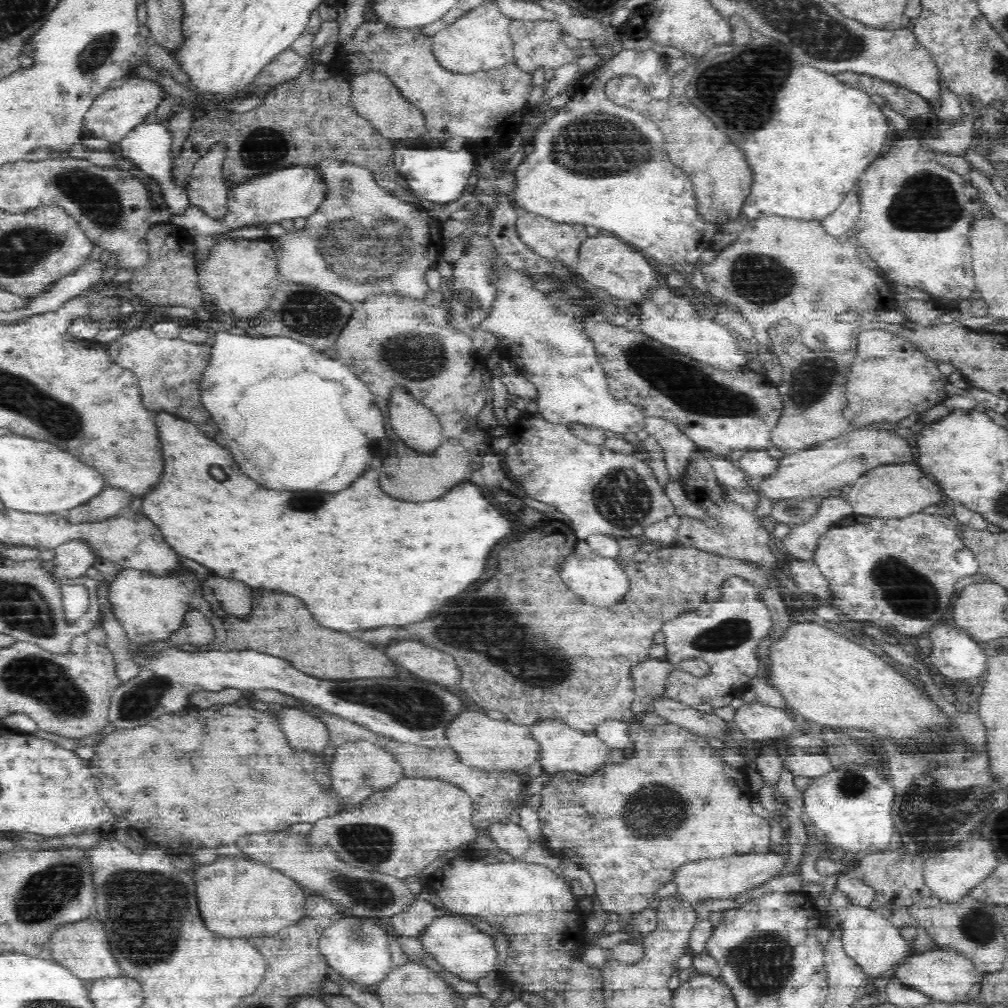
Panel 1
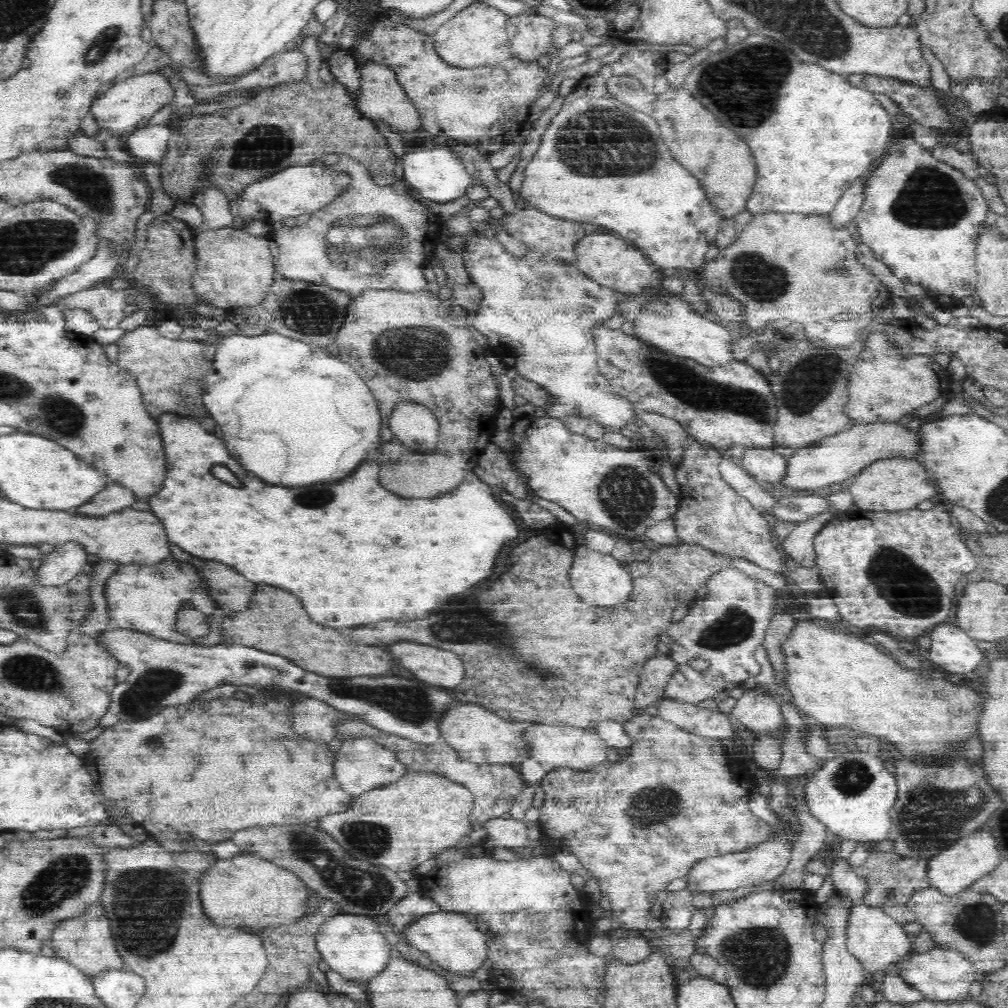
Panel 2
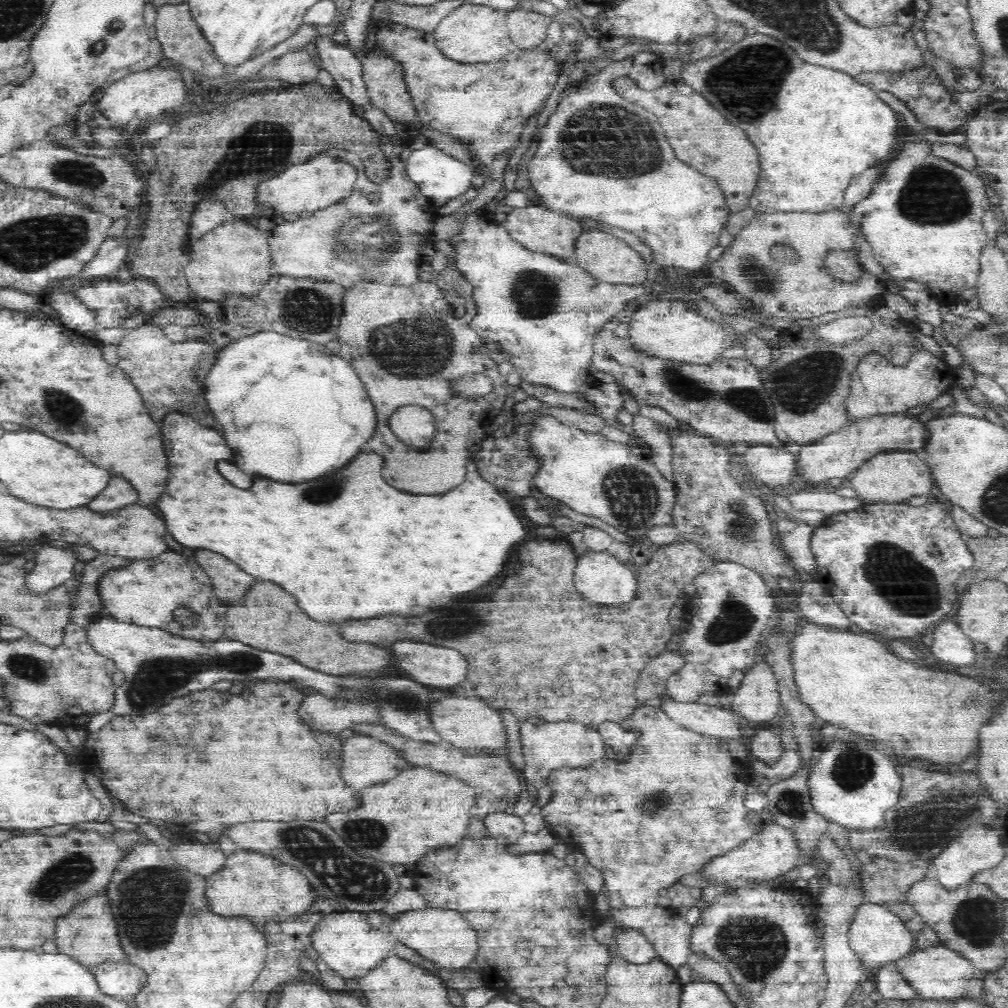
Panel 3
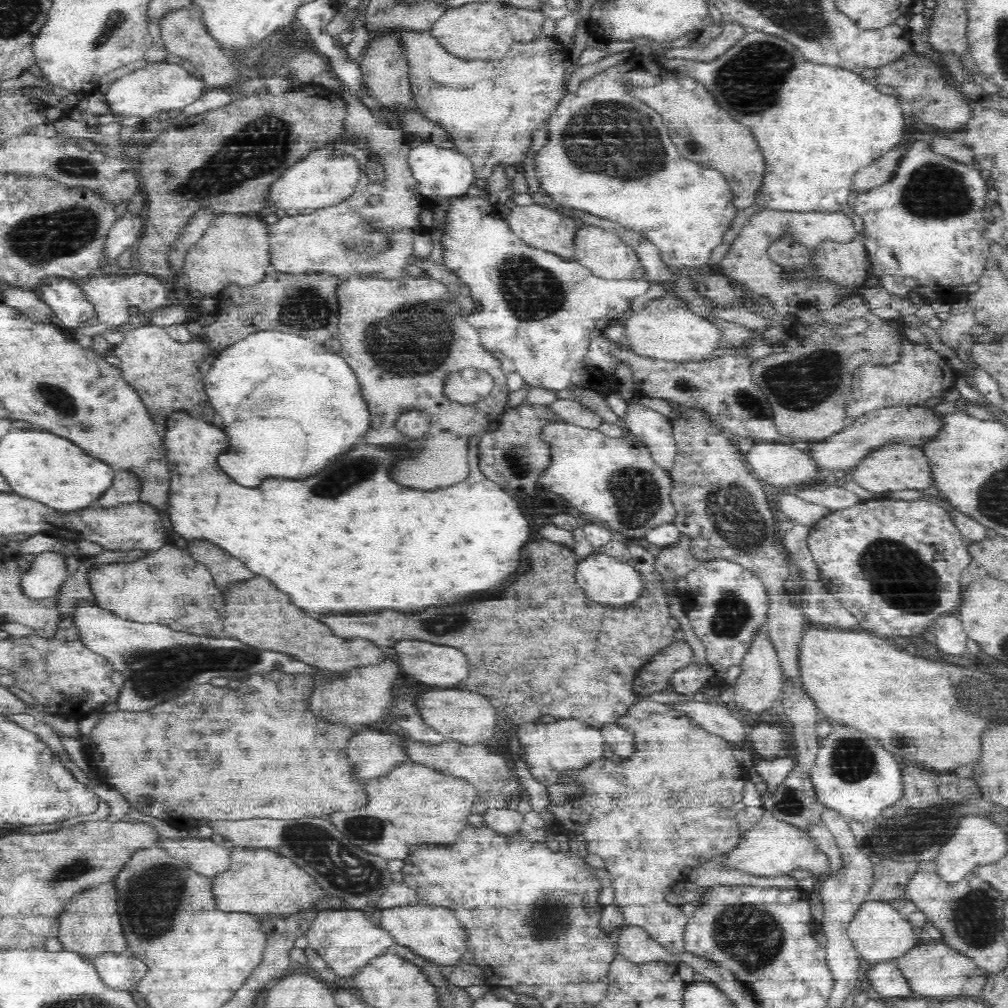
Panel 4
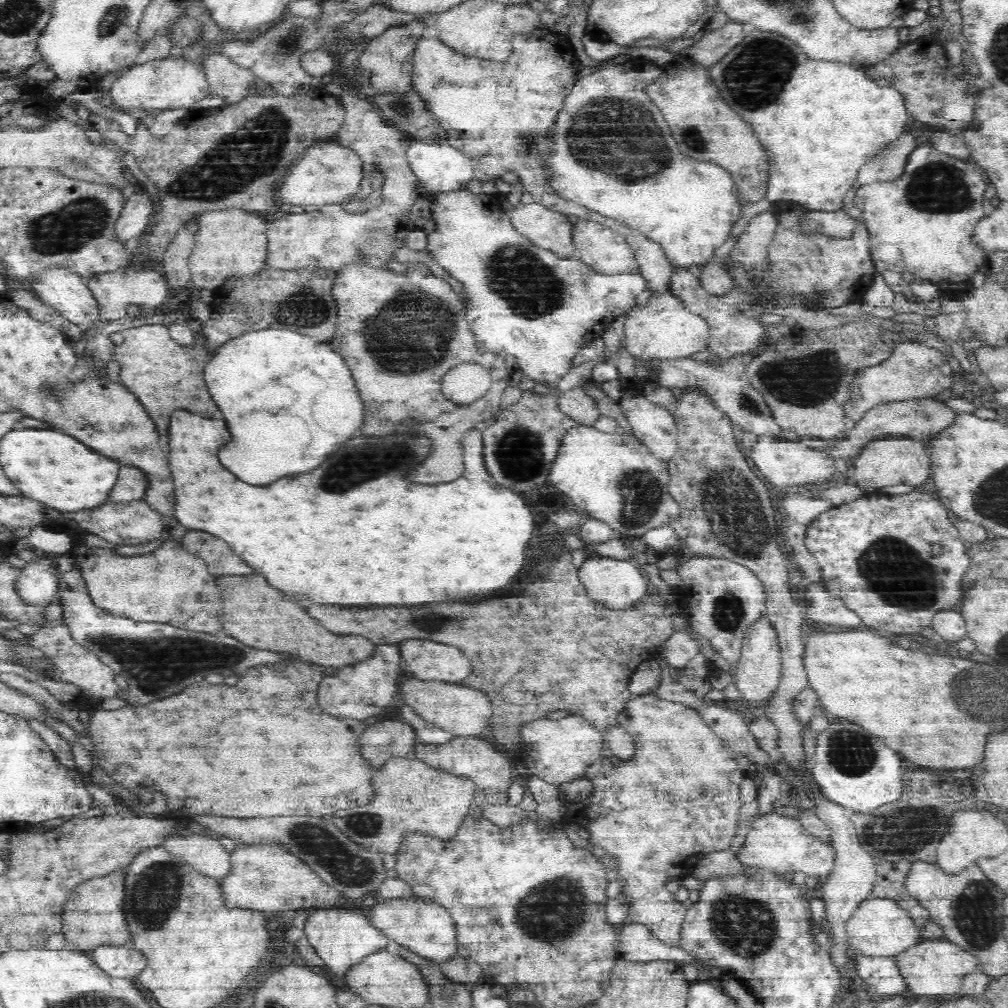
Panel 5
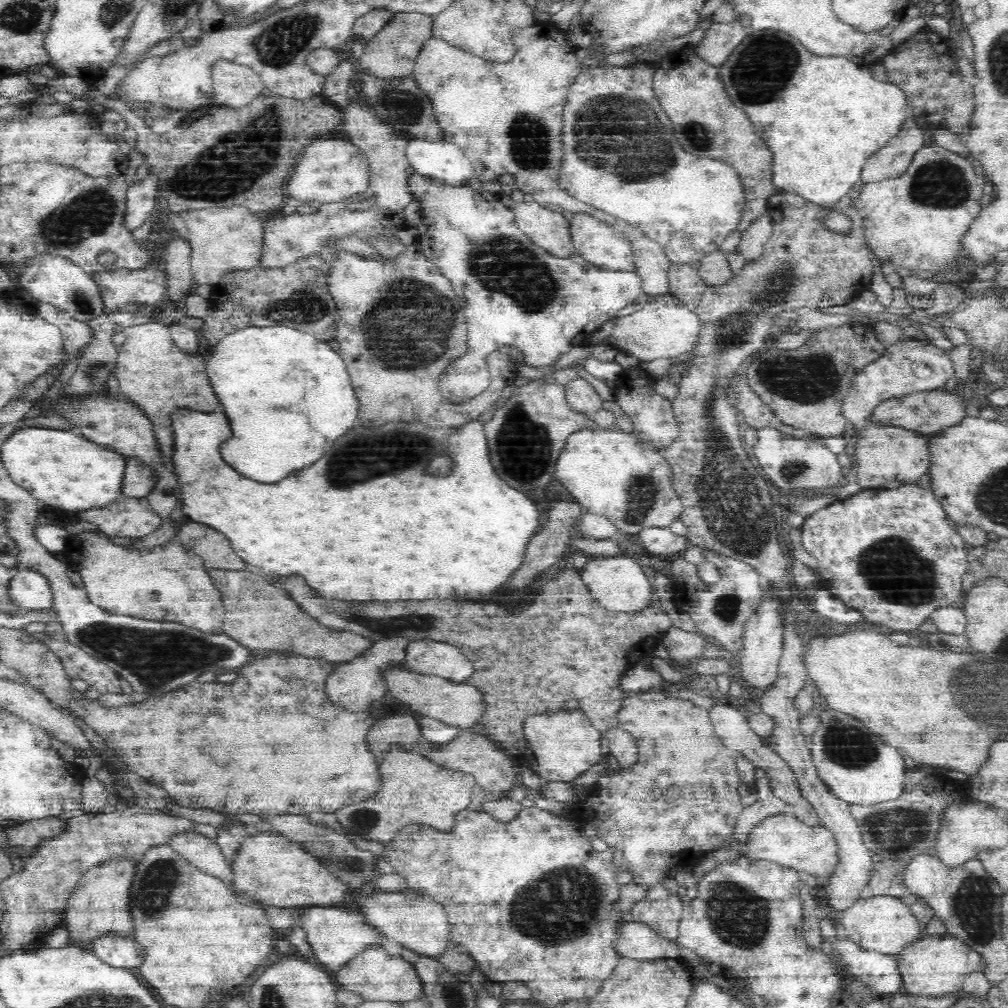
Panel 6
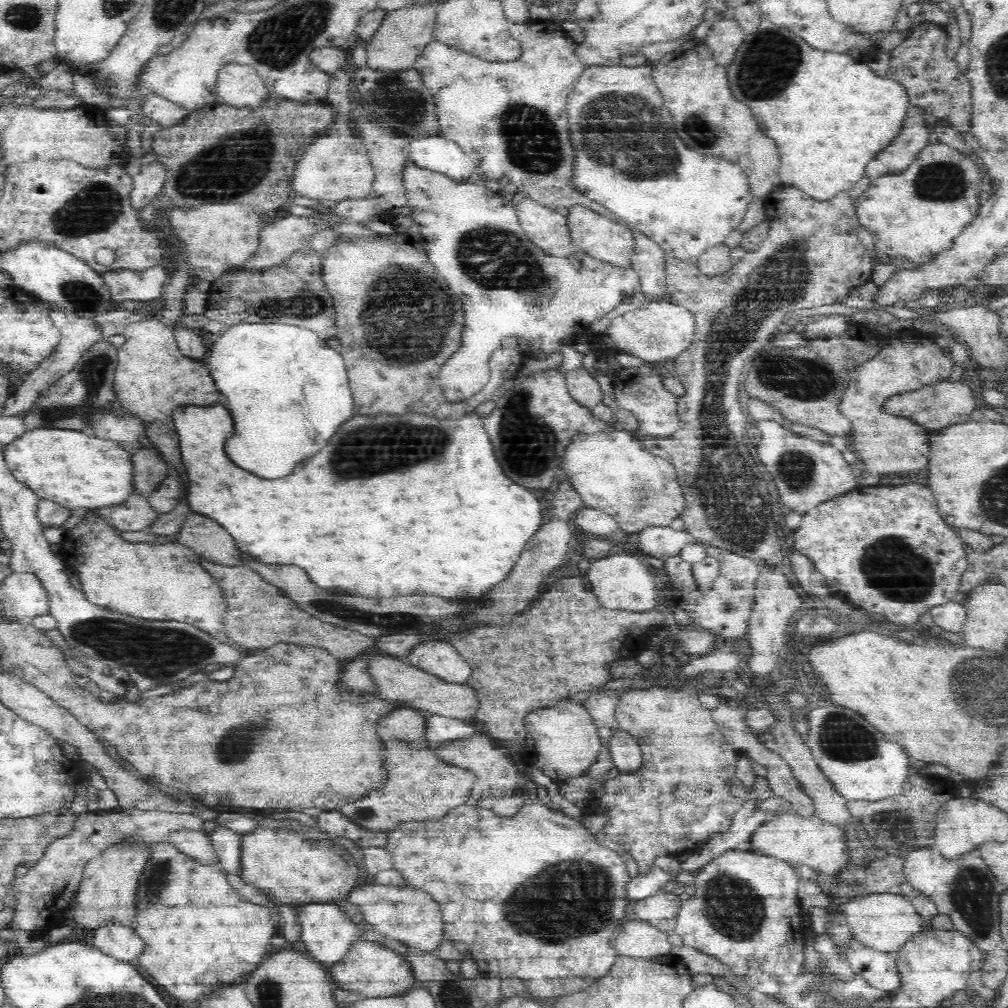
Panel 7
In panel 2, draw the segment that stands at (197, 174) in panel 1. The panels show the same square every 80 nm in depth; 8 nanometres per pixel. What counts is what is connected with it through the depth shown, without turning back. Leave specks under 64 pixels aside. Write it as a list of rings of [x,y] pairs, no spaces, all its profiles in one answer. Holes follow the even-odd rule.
[[[206,189],[199,192],[191,204],[200,209],[200,222],[194,226],[193,236],[207,230],[235,224],[236,220],[224,193],[218,189]]]

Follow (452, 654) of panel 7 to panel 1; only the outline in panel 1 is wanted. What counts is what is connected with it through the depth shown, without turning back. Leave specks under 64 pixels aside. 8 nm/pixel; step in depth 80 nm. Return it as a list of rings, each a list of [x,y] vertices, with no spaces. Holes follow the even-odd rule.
[[[396,642],[387,648],[387,655],[396,666],[402,666],[402,670],[448,688],[458,687],[462,674],[451,654],[421,642]]]

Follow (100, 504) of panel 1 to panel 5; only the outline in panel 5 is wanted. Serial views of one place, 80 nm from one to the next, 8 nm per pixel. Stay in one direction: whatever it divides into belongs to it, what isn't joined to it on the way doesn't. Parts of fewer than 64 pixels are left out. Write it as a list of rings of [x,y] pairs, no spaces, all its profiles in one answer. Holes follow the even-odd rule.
[[[124,464],[121,468],[120,478],[116,488],[111,492],[110,500],[138,500],[143,498],[148,488],[150,479],[139,466]]]

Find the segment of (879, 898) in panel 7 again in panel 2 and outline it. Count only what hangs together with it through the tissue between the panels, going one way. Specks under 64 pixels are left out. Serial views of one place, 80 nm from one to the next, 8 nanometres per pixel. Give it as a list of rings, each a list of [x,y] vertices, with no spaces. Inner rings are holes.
[[[860,902],[852,907],[848,930],[846,930],[847,949],[862,963],[869,975],[879,970],[889,970],[913,951],[912,937],[899,923],[879,906],[870,906]]]

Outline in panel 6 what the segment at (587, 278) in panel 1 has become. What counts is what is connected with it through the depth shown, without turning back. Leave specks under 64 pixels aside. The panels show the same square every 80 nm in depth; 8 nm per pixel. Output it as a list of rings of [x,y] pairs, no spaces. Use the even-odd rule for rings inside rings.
[[[573,212],[569,231],[577,252],[596,266],[612,270],[633,270],[633,250],[630,240],[595,216]]]

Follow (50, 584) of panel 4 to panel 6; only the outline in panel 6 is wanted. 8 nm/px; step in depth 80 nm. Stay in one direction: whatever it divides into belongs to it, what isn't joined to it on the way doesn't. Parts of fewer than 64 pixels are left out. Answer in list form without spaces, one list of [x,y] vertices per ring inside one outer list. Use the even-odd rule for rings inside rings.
[[[18,571],[6,584],[8,603],[16,607],[16,612],[48,611],[52,604],[52,593],[46,579],[34,571]]]

